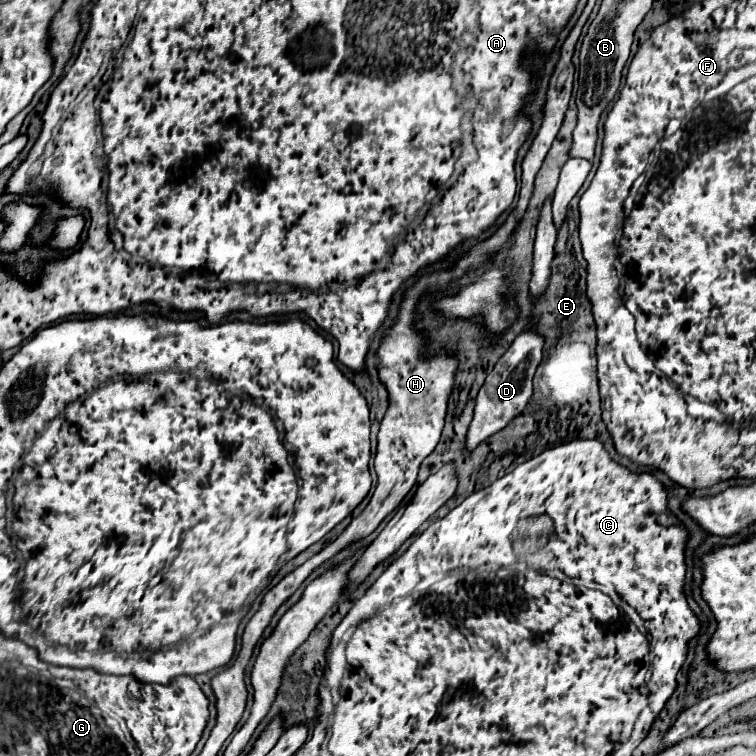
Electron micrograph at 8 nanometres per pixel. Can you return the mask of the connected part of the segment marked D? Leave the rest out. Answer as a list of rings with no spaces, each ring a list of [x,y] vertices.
[[[534,332],[520,334],[514,344],[508,348],[508,352],[496,362],[494,370],[486,376],[486,382],[476,398],[474,408],[474,420],[470,424],[468,436],[466,436],[466,450],[472,452],[476,446],[480,446],[484,440],[488,440],[492,434],[500,432],[514,416],[518,416],[528,398],[532,396],[532,376],[536,372],[536,366],[542,360],[542,344],[544,340]]]

